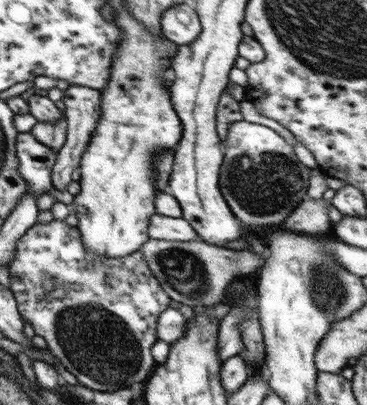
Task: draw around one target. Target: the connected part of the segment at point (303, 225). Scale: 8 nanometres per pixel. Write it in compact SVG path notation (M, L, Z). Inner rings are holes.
M310 199L301 200L296 208L281 222L283 229L295 233L309 233L309 235L324 235L333 227L328 214L329 200Z

